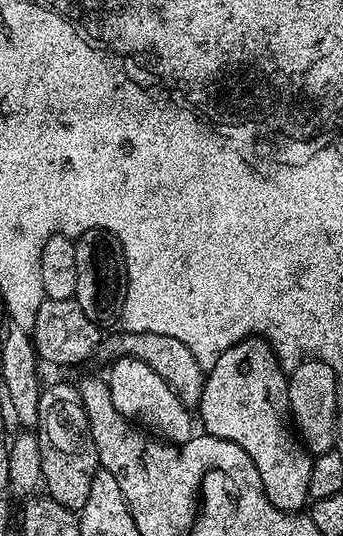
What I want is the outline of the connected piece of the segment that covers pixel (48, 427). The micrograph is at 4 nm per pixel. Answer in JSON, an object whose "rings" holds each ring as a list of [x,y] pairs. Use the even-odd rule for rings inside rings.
{"rings":[[[49,384],[40,394],[40,414],[36,435],[40,442],[40,462],[42,463],[42,484],[45,495],[51,496],[60,506],[71,510],[81,510],[88,502],[88,490],[92,478],[99,470],[96,446],[88,426],[84,406],[80,402],[77,387],[71,384]]]}

